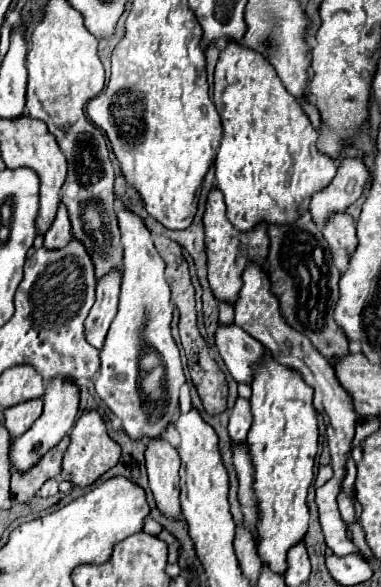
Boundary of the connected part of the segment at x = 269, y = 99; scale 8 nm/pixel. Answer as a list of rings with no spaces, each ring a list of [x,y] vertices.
[[[231,42],[219,56],[213,102],[223,122],[223,138],[215,158],[215,180],[225,198],[229,222],[241,232],[249,232],[261,222],[293,224],[299,218],[303,200],[321,192],[321,188],[327,188],[337,170],[333,160],[317,152],[317,130],[311,126],[303,108],[285,90],[269,60],[257,50],[241,48],[237,42]]]

